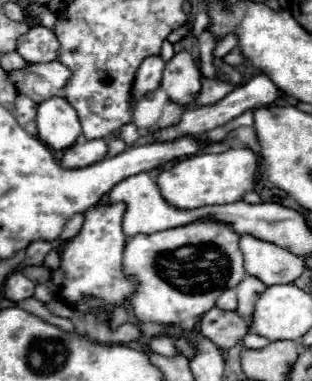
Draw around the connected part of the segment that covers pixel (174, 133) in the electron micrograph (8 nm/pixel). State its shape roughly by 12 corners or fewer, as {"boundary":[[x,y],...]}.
{"boundary":[[267,74],[239,84],[215,106],[185,110],[151,142],[197,136],[245,110],[269,106],[283,92]]}

